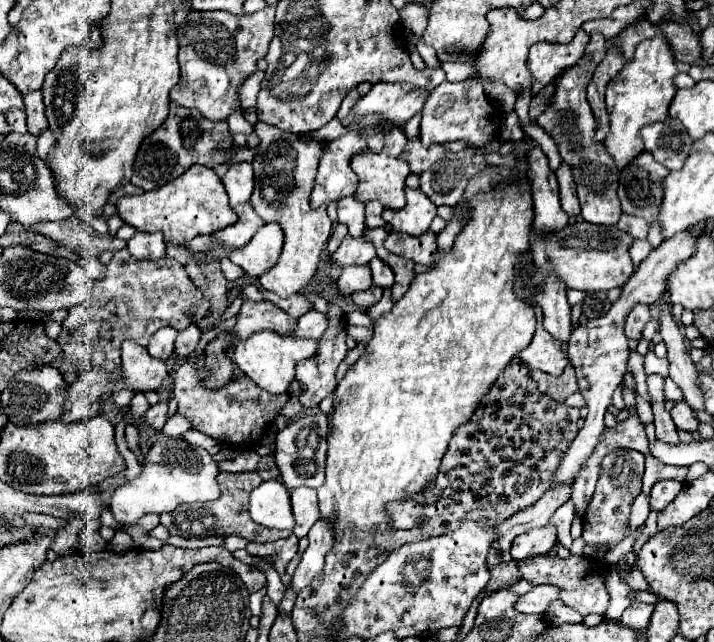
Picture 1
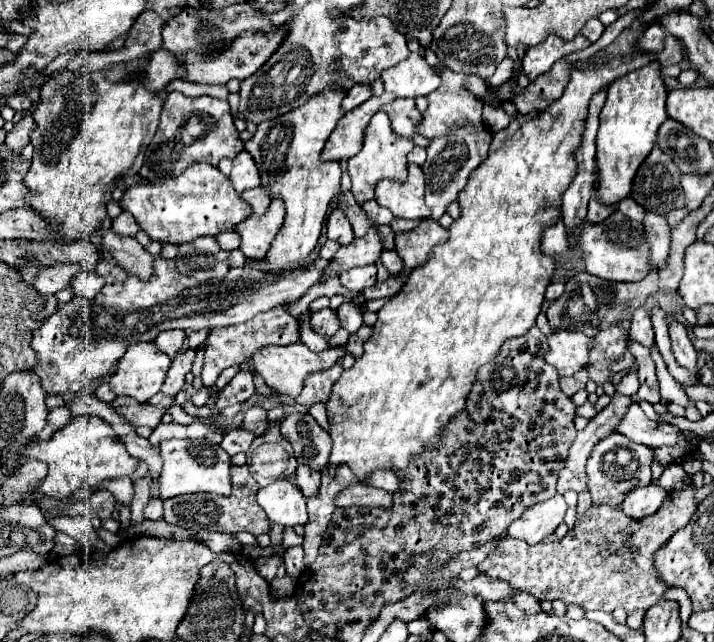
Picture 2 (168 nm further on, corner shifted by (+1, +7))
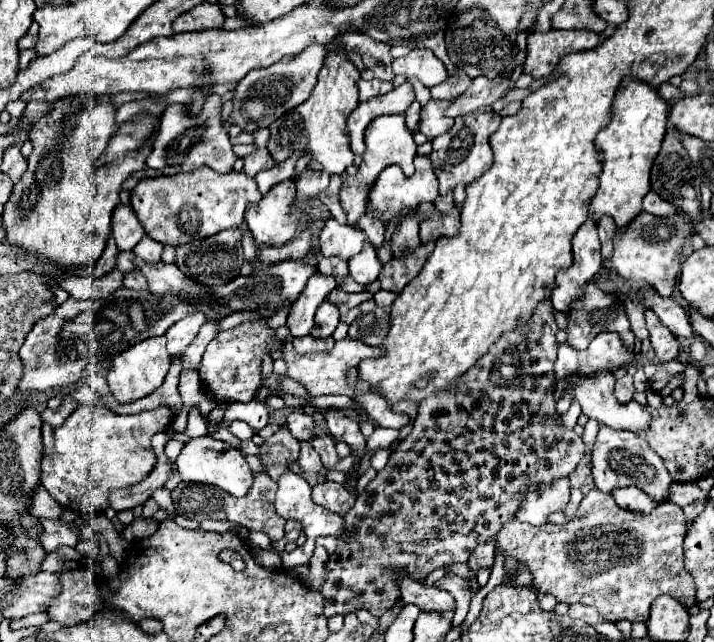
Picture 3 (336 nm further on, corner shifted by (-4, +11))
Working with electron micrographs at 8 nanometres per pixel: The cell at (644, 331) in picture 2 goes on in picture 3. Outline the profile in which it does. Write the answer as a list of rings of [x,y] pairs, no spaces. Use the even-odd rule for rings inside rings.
[[[651,309],[645,311],[645,321],[647,321],[647,329],[651,335],[651,345],[653,345],[655,355],[661,361],[673,361],[679,355],[677,339],[671,335],[671,331],[659,321],[659,317]]]

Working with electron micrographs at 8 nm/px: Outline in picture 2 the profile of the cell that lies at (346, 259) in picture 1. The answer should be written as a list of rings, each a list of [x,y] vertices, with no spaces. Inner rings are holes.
[[[156,257],[154,275],[146,283],[128,275],[126,283],[106,285],[92,301],[72,297],[68,303],[72,303],[80,315],[74,309],[68,311],[68,303],[60,303],[54,315],[32,331],[30,347],[38,355],[34,373],[40,377],[40,385],[48,395],[78,393],[80,387],[108,373],[128,345],[154,341],[158,333],[168,329],[184,329],[190,333],[244,323],[262,311],[298,301],[322,277],[328,265],[330,261],[314,259],[284,273],[262,271],[256,267],[232,267],[224,279],[198,281],[194,277],[180,275],[176,261]]]

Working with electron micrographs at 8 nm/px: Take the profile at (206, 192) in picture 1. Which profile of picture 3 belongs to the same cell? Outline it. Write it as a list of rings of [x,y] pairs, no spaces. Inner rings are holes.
[[[195,169],[173,177],[141,179],[131,193],[131,207],[137,213],[145,233],[163,245],[183,245],[191,239],[205,239],[225,229],[239,229],[249,203],[261,201],[257,183],[243,171],[217,173],[213,169]]]

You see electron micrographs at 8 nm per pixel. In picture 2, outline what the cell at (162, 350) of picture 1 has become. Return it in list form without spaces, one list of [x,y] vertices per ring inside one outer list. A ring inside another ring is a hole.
[[[174,329],[174,331],[164,331],[156,337],[156,347],[160,347],[162,353],[166,353],[168,357],[176,357],[184,345],[184,339],[186,339],[186,333],[180,331],[180,329]]]

